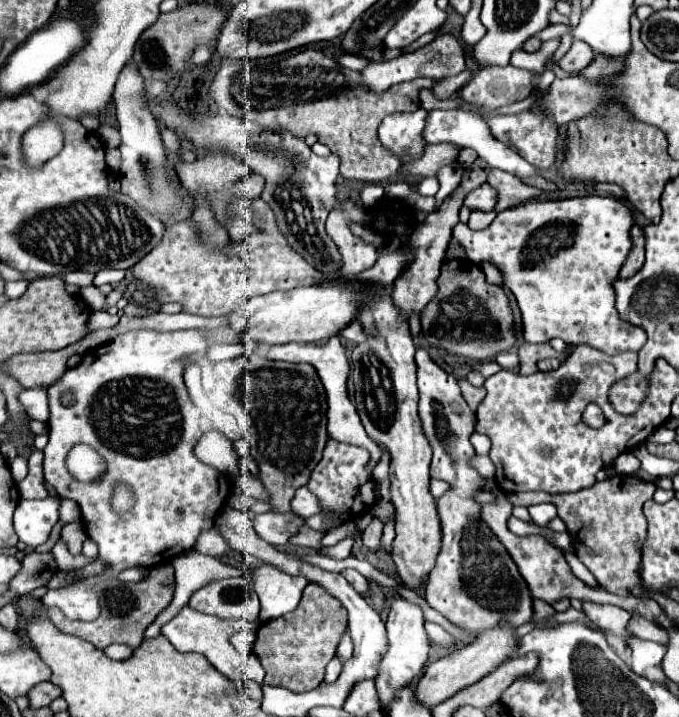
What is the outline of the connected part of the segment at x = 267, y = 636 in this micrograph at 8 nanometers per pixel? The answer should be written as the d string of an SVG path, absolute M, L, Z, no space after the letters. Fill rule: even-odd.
M308 583L298 607L292 613L270 619L260 625L254 653L266 669L264 683L274 687L286 687L294 693L316 689L324 679L328 661L336 655L336 647L346 633L346 609L336 597L326 597L326 589Z

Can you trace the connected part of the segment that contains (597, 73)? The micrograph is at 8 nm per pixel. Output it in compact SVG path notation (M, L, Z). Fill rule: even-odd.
M596 55L596 59L582 71L586 79L596 79L596 77L608 77L614 73L620 73L624 65L624 59L608 59L604 55Z

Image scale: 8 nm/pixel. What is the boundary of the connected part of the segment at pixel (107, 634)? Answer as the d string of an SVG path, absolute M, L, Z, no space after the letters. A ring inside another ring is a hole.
M156 565L150 569L148 577L138 583L124 583L118 579L108 579L98 585L98 601L100 601L100 615L94 621L74 621L68 619L60 609L50 607L48 619L64 633L82 637L90 641L94 647L104 649L112 643L128 645L130 649L136 649L142 643L144 629L156 619L156 615L172 601L174 595L174 569L172 565Z

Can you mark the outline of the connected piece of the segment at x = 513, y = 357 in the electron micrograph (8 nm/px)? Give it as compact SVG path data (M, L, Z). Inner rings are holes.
M514 351L499 353L495 361L505 369L513 369L519 365L519 357Z

